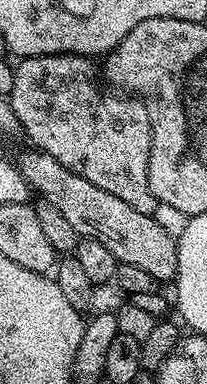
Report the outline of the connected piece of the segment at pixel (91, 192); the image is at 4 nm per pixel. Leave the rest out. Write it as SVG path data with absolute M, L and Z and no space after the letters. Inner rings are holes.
M37 149L29 150L17 159L18 170L31 190L42 195L43 202L63 214L79 238L100 241L119 263L139 266L144 273L151 274L155 282L168 283L174 279L179 268L177 238L165 232L153 215L139 213L112 193L97 189L90 181L64 168L54 157Z

